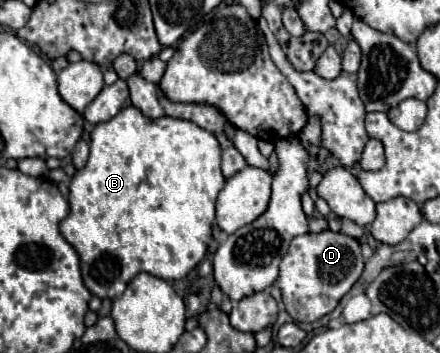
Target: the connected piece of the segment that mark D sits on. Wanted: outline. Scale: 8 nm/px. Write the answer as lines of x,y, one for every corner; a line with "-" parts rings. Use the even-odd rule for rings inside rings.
319,232
303,234
293,238
285,258
279,266
277,286
283,294
283,304
287,314
295,322
315,322
335,310
339,300
351,290
363,272
363,258
359,242
341,232

